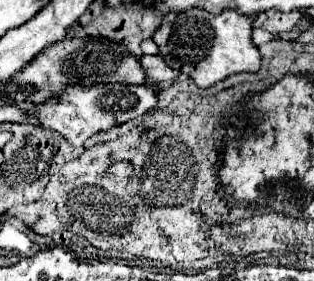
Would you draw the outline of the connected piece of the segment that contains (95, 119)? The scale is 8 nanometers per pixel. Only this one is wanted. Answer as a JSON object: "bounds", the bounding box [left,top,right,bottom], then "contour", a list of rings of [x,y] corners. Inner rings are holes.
{"bounds":[18,84,158,146],"contour":[[[100,84],[92,88],[68,86],[60,96],[46,100],[44,104],[20,104],[18,108],[26,110],[30,116],[38,118],[38,124],[60,132],[72,146],[82,146],[86,138],[100,130],[108,130],[114,124],[124,124],[140,114],[156,108],[158,96],[154,88],[140,84],[140,86],[126,86],[126,84]]]}

